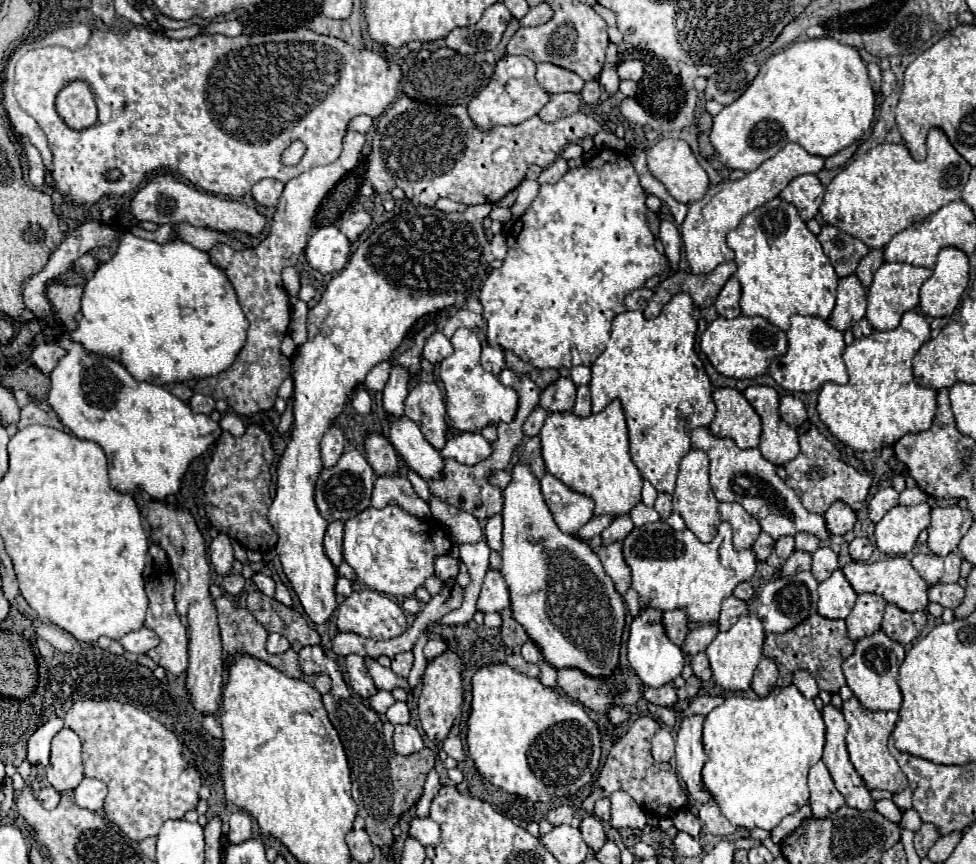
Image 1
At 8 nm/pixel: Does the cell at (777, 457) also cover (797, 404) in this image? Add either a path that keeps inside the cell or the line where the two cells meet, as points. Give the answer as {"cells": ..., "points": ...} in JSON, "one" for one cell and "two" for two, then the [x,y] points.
{"cells":"two","points":[[780,397],[780,416],[782,420],[790,424],[790,426],[795,426],[797,428]]}

